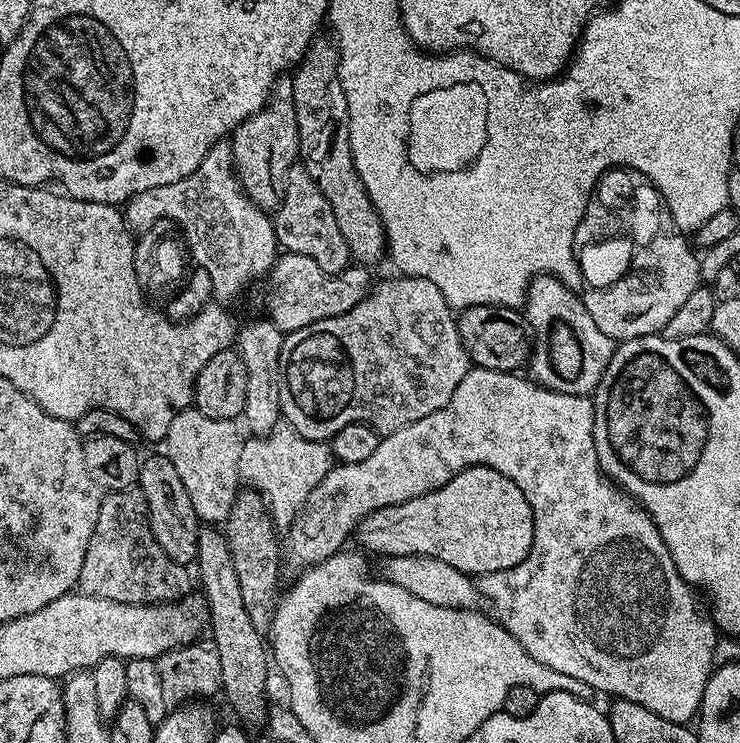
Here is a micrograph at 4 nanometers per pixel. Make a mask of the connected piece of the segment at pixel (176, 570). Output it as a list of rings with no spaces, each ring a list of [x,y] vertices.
[[[108,492],[101,499],[98,523],[94,534],[90,534],[90,546],[86,546],[86,560],[82,562],[78,588],[83,595],[127,604],[175,602],[193,591],[194,576],[188,571],[158,546],[148,521],[148,503],[141,492]]]

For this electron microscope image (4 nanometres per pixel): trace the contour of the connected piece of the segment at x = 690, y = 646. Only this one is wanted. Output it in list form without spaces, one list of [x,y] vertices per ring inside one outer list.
[[[469,367],[466,378],[462,378],[462,382],[458,382],[458,390],[454,390],[454,395],[451,396],[450,402],[446,402],[446,406],[442,406],[442,410],[434,410],[434,414],[426,414],[426,418],[418,418],[418,422],[410,422],[410,426],[402,426],[402,430],[394,430],[387,433],[381,439],[378,450],[374,450],[374,454],[370,454],[370,458],[365,458],[362,462],[350,462],[349,464],[336,464],[326,474],[326,478],[322,480],[320,485],[316,487],[306,498],[306,502],[301,506],[299,512],[292,520],[292,523],[287,525],[286,532],[288,532],[288,541],[285,539],[282,544],[282,560],[286,568],[299,574],[309,568],[313,568],[315,564],[326,562],[330,557],[336,555],[345,547],[344,539],[351,537],[355,533],[357,524],[366,518],[366,514],[370,514],[374,510],[378,510],[382,506],[394,506],[406,502],[410,498],[418,498],[422,494],[430,494],[434,490],[438,490],[442,486],[446,486],[446,482],[450,482],[450,478],[454,478],[462,470],[473,468],[476,464],[485,464],[488,468],[497,468],[499,472],[504,472],[506,478],[510,478],[510,482],[514,482],[514,486],[518,486],[518,490],[522,490],[522,494],[526,494],[526,502],[530,502],[530,510],[534,514],[534,542],[530,546],[530,554],[526,554],[526,558],[522,558],[522,562],[518,562],[518,566],[514,566],[510,570],[498,570],[491,572],[485,576],[479,577],[478,592],[481,597],[488,599],[488,604],[492,607],[491,615],[494,617],[497,624],[501,624],[505,630],[522,646],[522,650],[526,654],[530,654],[530,658],[534,658],[542,666],[550,666],[550,670],[558,670],[558,674],[570,674],[570,678],[578,678],[578,682],[586,682],[586,686],[590,686],[597,693],[609,692],[609,697],[619,698],[622,700],[629,700],[630,702],[638,702],[638,706],[646,706],[646,710],[650,710],[654,714],[658,714],[662,718],[666,718],[670,722],[678,722],[682,725],[687,725],[689,722],[697,719],[700,711],[700,703],[702,702],[702,694],[706,690],[706,682],[713,674],[715,660],[715,646],[718,639],[718,629],[711,619],[700,609],[700,604],[696,601],[697,593],[694,591],[692,585],[685,584],[684,579],[678,574],[678,570],[674,566],[674,558],[670,558],[670,552],[666,546],[666,542],[662,542],[662,534],[658,534],[658,526],[652,521],[652,517],[644,511],[643,508],[637,506],[632,497],[623,490],[617,490],[612,481],[607,479],[600,470],[600,463],[598,462],[598,454],[594,446],[594,410],[592,409],[592,402],[588,396],[571,396],[565,392],[555,392],[549,388],[541,388],[539,384],[533,382],[531,379],[525,378],[522,375],[513,374],[511,372],[499,372],[498,370],[484,369],[480,367]]]

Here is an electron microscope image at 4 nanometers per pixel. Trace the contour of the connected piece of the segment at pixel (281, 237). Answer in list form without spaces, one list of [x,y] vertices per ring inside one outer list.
[[[299,162],[292,165],[286,178],[284,200],[274,213],[274,227],[276,243],[284,252],[302,254],[302,258],[312,259],[326,276],[339,276],[349,267],[346,238],[342,238],[342,230],[338,230],[334,210],[330,210],[330,202],[326,202],[318,190],[318,182],[306,174],[304,165]]]

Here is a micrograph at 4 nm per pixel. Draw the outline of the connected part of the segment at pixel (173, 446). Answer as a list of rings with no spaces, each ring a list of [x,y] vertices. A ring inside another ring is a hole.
[[[195,406],[182,410],[170,422],[162,441],[162,452],[174,462],[174,470],[178,470],[178,478],[182,478],[182,486],[186,486],[186,494],[190,494],[190,506],[194,506],[194,514],[208,526],[220,526],[227,521],[236,501],[238,485],[241,483],[240,450],[242,447],[241,429],[231,420],[222,418],[206,418]]]

